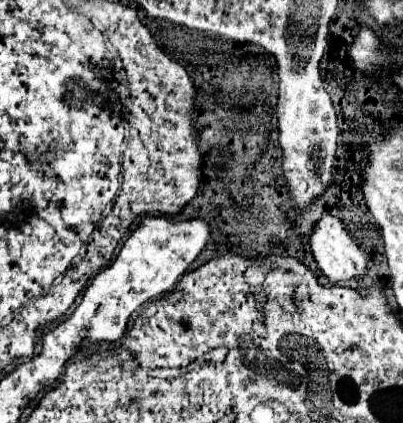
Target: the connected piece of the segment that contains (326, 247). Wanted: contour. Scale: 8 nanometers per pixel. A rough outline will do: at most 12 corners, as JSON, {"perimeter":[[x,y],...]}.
{"perimeter":[[337,217],[311,233],[311,251],[331,285],[367,275],[369,257]]}

